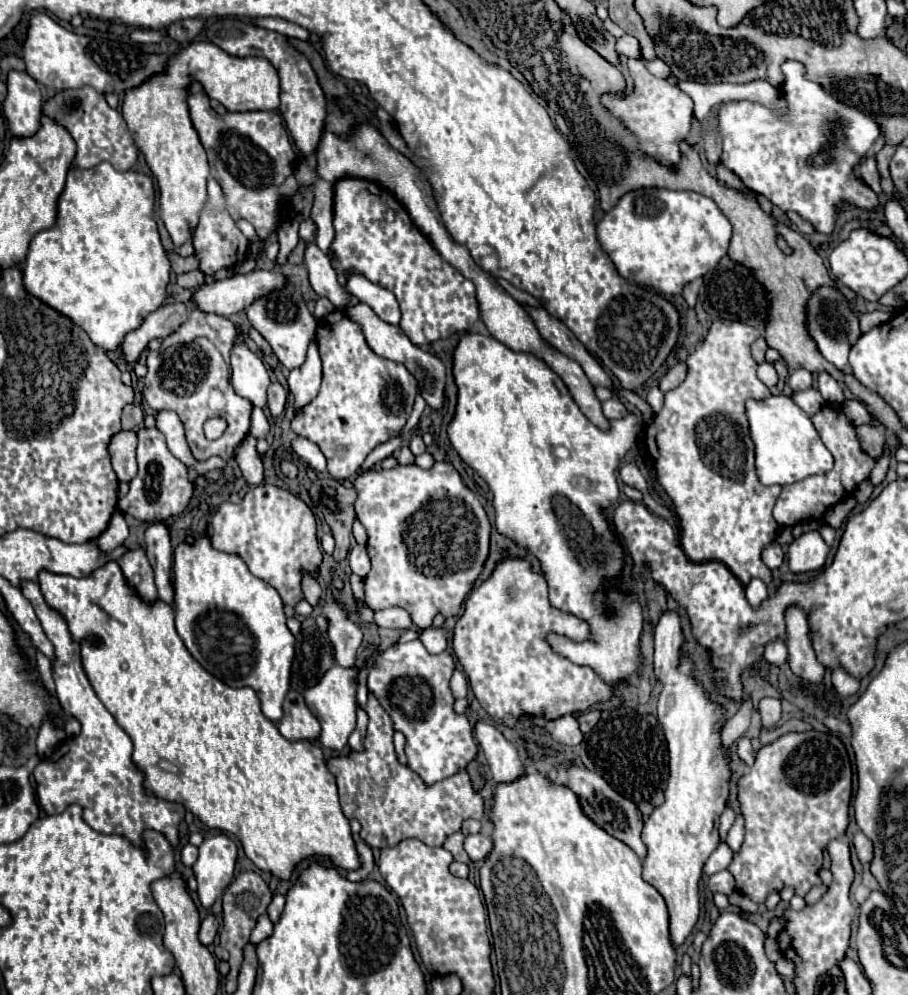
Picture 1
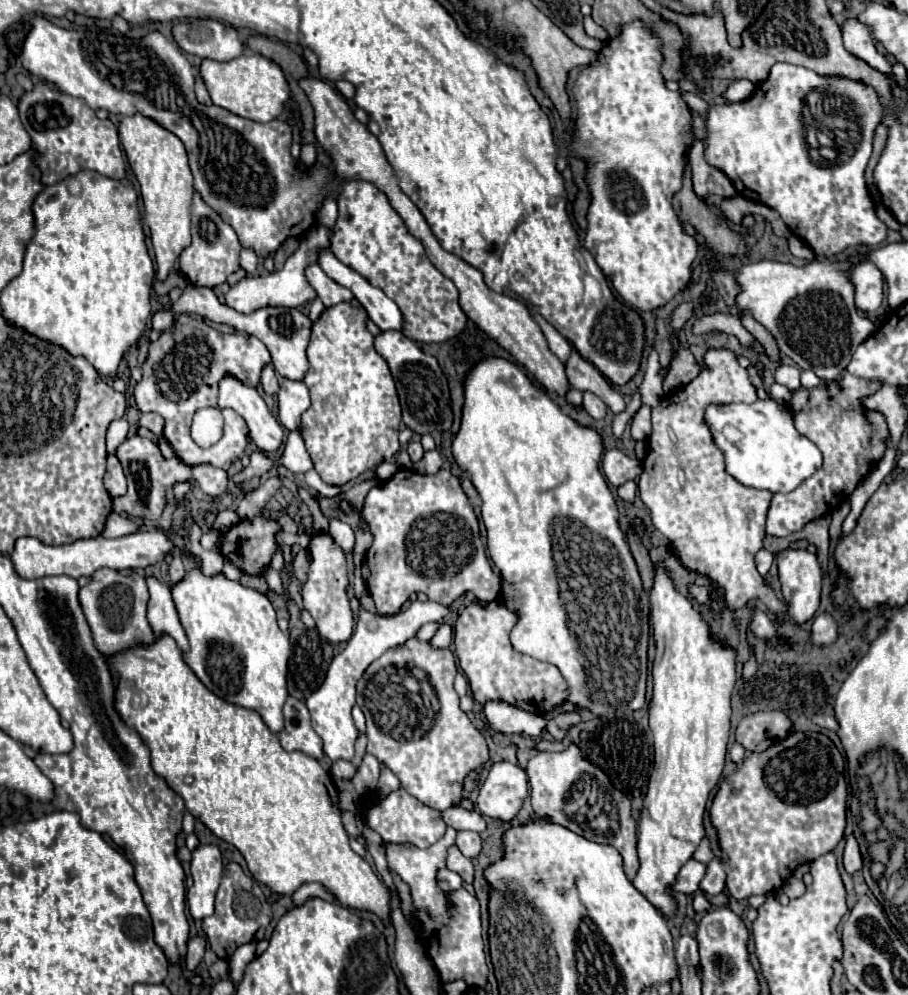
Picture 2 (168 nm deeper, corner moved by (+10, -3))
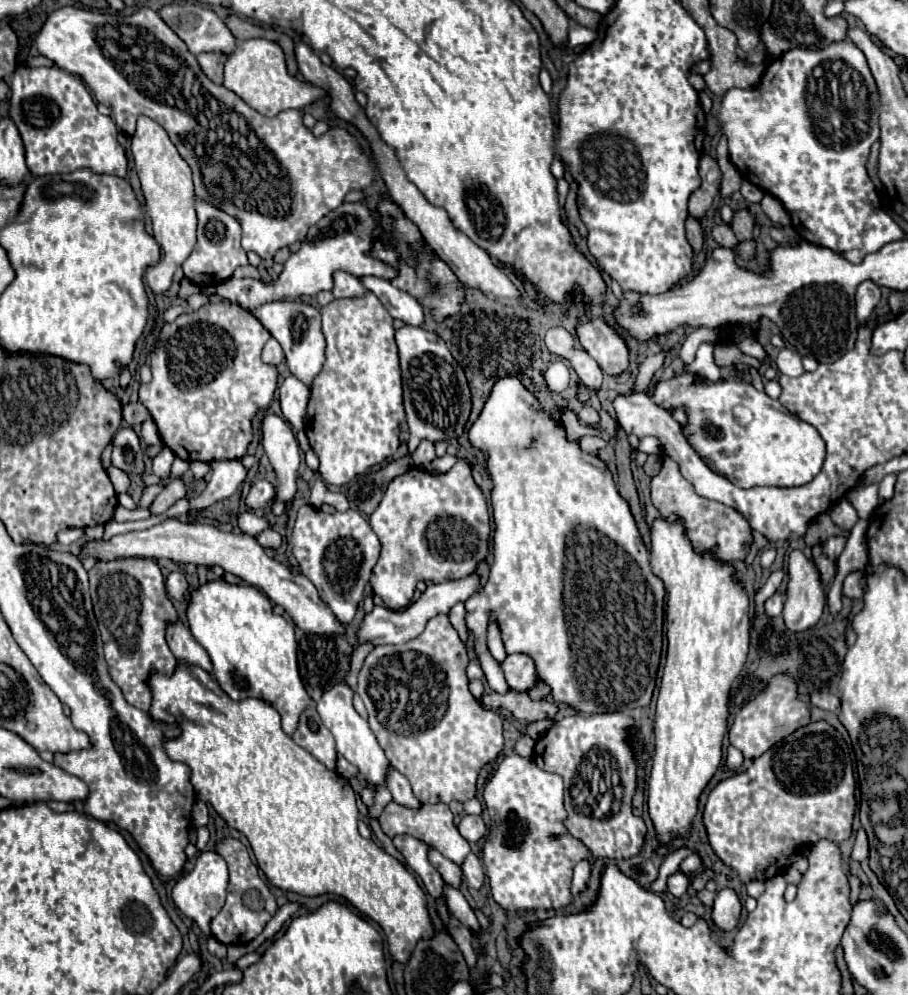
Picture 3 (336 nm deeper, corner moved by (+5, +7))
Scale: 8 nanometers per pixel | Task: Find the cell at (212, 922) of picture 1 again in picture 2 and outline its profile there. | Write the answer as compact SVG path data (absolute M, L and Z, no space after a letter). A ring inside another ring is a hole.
M204 936L190 938L190 942L188 942L188 954L186 954L186 968L188 970L194 970L200 964L200 960L204 956L204 950L206 950L206 938Z

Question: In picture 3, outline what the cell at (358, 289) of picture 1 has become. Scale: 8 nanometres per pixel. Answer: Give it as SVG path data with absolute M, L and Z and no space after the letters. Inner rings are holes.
M367 276L367 280L361 280L361 282L367 290L371 290L383 302L383 306L389 310L393 318L403 320L409 326L423 324L425 310L415 296L395 288L389 280L379 280L377 276Z

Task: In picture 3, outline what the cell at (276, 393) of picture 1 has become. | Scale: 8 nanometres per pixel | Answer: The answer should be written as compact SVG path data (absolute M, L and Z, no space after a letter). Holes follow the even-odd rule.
M269 338L269 342L265 344L265 348L263 348L263 360L267 364L275 364L275 366L285 360L285 354L283 354L283 350L281 350L281 346L279 346L279 342L275 338Z

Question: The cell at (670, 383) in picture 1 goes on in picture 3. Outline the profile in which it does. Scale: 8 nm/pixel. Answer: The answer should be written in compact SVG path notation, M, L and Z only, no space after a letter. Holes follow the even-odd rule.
M717 344L715 346L715 362L717 366L735 366L735 364L745 364L745 366L760 368L760 361L754 357L743 354L737 344Z

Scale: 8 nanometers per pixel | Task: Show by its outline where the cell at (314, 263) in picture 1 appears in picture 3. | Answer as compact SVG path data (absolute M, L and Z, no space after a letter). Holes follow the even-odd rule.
M335 272L335 286L333 286L335 298L359 298L359 296L365 296L367 292L369 290L361 284L359 278L347 272Z

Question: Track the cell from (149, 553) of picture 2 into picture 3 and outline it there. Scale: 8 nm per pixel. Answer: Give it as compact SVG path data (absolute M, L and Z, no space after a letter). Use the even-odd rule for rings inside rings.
M169 518L149 530L143 532L127 532L113 536L109 542L95 540L83 546L83 556L95 556L97 560L117 560L117 558L169 558L173 562L189 562L195 566L221 566L225 572L231 572L245 580L247 584L265 592L265 596L281 606L297 628L309 634L345 634L347 626L335 618L329 606L319 598L317 588L309 578L303 574L291 572L291 568L271 556L259 546L253 536L247 534L233 534L221 532L209 524L193 524L193 522L179 522L177 518Z

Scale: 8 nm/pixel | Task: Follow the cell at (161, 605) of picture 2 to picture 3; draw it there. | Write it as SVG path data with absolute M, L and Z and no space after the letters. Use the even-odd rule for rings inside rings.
M183 622L171 624L167 628L167 644L169 644L169 648L175 654L179 664L199 666L209 674L213 672L213 664L211 664L205 648L191 636L189 628L183 626Z

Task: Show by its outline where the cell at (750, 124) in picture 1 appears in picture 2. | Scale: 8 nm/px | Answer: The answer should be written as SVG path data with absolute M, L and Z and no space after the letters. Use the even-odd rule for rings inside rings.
M778 62L772 66L770 76L756 86L752 98L746 102L712 106L708 110L704 158L732 180L740 196L774 208L784 224L798 238L806 240L816 254L832 258L846 246L874 246L886 238L886 224L876 216L864 182L874 130L880 122L882 106L870 86L846 82L846 78L822 78L804 66ZM814 90L852 96L860 126L858 162L820 166L810 160L804 140L802 110L806 106L806 96Z

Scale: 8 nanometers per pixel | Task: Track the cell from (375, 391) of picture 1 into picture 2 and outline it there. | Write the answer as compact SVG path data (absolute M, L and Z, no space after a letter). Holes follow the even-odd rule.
M342 302L342 304L338 304L338 306L326 308L326 310L322 312L322 316L320 316L320 318L314 322L314 326L312 326L312 338L310 338L308 352L306 352L306 354L308 354L308 364L310 364L310 368L308 368L306 376L304 376L304 382L306 382L308 390L310 390L312 404L310 404L310 408L302 414L300 434L302 434L304 442L306 442L308 454L312 456L314 470L320 474L320 478L322 478L326 484L344 486L346 482L350 482L350 480L356 478L358 474L362 474L362 472L366 472L366 470L370 470L370 468L376 468L380 462L392 460L392 458L398 454L398 450L400 450L400 442L398 442L398 432L400 432L400 430L398 430L398 428L400 428L400 422L402 422L402 408L400 408L398 392L396 392L392 374L390 374L390 370L388 370L388 366L386 366L386 360L376 354L372 342L374 342L374 336L366 330L366 312L364 312L364 308L352 308L348 302Z

